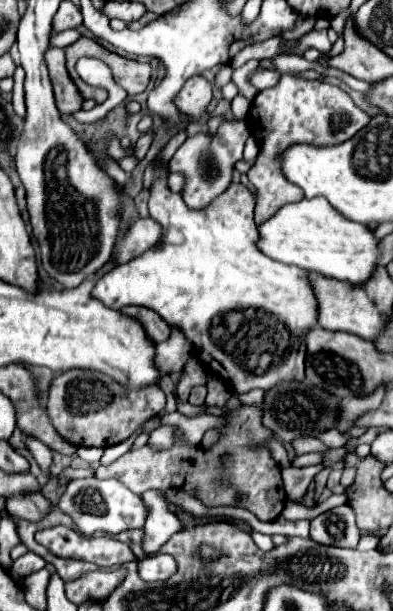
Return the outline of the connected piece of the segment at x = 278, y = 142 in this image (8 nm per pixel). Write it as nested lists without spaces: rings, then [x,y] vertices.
[[[283,74],[277,86],[259,92],[251,104],[249,122],[247,122],[253,138],[261,146],[257,162],[247,172],[247,178],[255,186],[255,196],[257,196],[255,222],[263,224],[281,206],[303,200],[301,188],[289,182],[281,170],[281,156],[289,146],[293,144],[335,146],[353,138],[353,134],[365,128],[369,120],[371,116],[365,114],[345,90],[329,82],[311,82]]]

